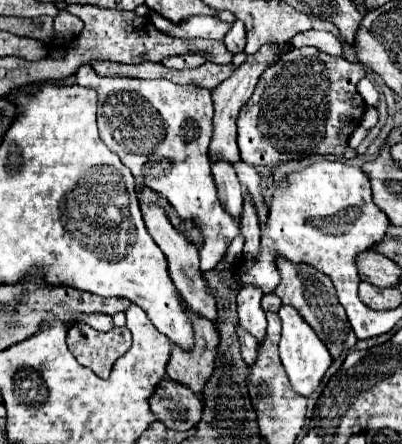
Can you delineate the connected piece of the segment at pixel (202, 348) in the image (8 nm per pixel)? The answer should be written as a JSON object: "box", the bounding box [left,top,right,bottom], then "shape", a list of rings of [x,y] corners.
{"box":[166,309,218,395],"shape":[[[188,309],[186,315],[190,315],[190,323],[194,327],[194,347],[192,351],[184,351],[182,347],[172,345],[166,375],[178,383],[188,385],[194,393],[200,395],[214,367],[218,333],[214,325],[198,313]]]}

